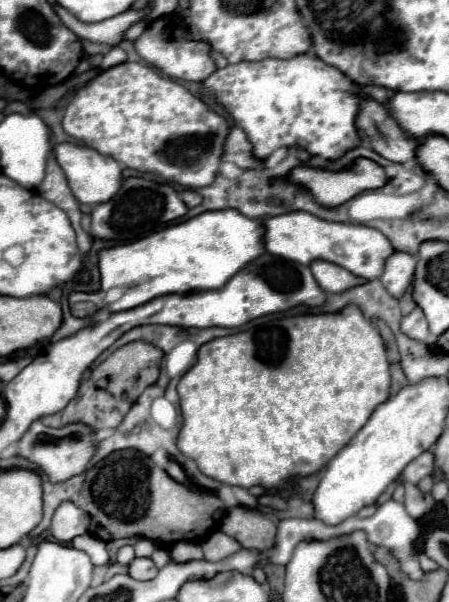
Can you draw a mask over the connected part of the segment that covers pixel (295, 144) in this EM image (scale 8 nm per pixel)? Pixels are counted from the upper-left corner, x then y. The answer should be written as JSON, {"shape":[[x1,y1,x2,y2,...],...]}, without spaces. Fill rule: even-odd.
{"shape":[[315,52,299,54,297,58,289,60,265,58,261,62,227,64,225,68,215,70,209,78,201,82,201,94,219,102,233,118,235,126,245,130,253,146,253,158,257,158,259,162,265,162,281,146,307,150,311,156,321,156,325,160,339,160,341,156,345,156,345,152,363,144,363,138,359,136,355,122,361,110,361,102,371,98,349,76,319,60]]}

